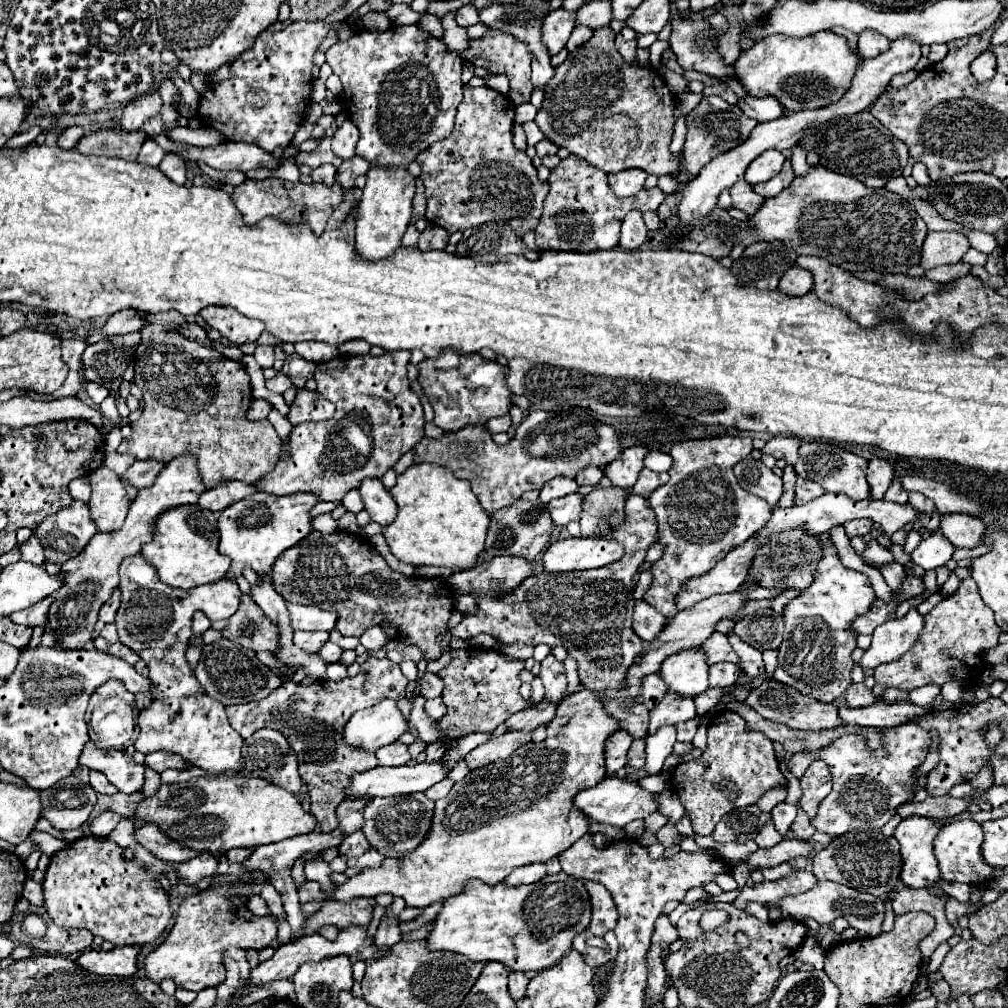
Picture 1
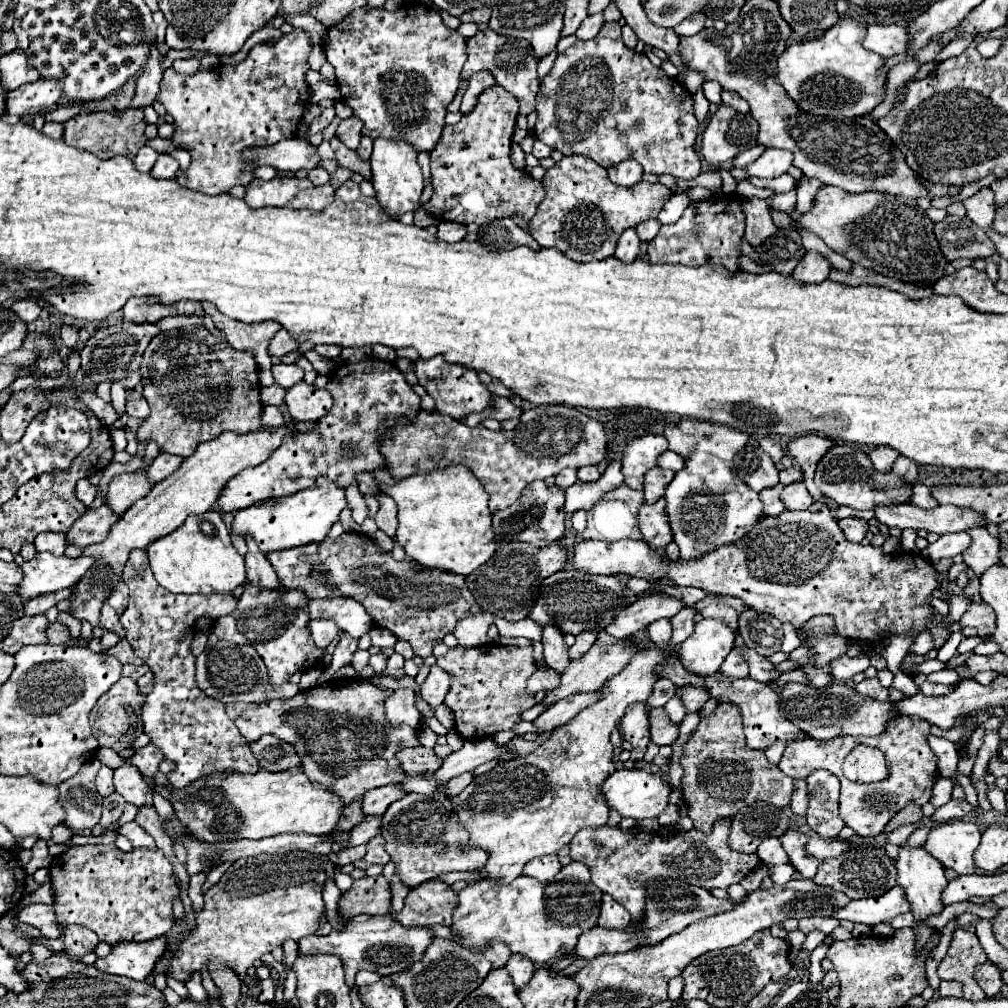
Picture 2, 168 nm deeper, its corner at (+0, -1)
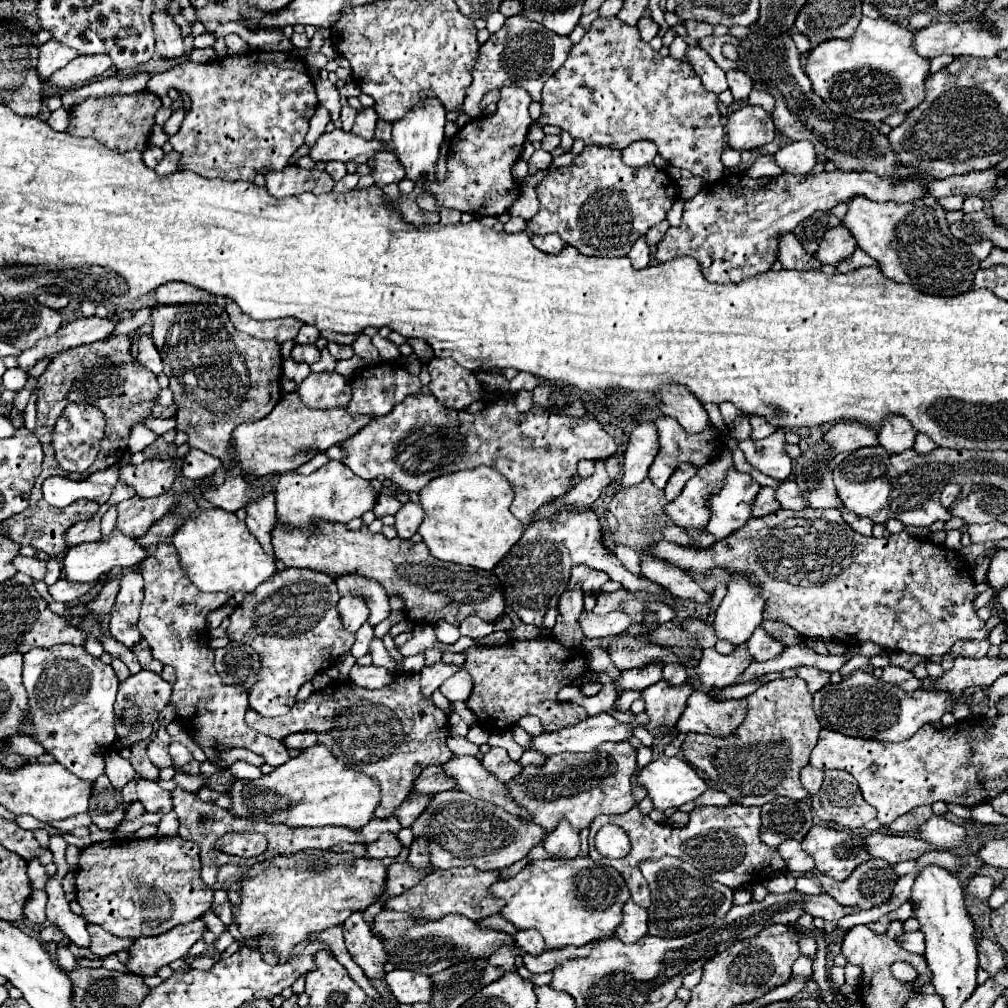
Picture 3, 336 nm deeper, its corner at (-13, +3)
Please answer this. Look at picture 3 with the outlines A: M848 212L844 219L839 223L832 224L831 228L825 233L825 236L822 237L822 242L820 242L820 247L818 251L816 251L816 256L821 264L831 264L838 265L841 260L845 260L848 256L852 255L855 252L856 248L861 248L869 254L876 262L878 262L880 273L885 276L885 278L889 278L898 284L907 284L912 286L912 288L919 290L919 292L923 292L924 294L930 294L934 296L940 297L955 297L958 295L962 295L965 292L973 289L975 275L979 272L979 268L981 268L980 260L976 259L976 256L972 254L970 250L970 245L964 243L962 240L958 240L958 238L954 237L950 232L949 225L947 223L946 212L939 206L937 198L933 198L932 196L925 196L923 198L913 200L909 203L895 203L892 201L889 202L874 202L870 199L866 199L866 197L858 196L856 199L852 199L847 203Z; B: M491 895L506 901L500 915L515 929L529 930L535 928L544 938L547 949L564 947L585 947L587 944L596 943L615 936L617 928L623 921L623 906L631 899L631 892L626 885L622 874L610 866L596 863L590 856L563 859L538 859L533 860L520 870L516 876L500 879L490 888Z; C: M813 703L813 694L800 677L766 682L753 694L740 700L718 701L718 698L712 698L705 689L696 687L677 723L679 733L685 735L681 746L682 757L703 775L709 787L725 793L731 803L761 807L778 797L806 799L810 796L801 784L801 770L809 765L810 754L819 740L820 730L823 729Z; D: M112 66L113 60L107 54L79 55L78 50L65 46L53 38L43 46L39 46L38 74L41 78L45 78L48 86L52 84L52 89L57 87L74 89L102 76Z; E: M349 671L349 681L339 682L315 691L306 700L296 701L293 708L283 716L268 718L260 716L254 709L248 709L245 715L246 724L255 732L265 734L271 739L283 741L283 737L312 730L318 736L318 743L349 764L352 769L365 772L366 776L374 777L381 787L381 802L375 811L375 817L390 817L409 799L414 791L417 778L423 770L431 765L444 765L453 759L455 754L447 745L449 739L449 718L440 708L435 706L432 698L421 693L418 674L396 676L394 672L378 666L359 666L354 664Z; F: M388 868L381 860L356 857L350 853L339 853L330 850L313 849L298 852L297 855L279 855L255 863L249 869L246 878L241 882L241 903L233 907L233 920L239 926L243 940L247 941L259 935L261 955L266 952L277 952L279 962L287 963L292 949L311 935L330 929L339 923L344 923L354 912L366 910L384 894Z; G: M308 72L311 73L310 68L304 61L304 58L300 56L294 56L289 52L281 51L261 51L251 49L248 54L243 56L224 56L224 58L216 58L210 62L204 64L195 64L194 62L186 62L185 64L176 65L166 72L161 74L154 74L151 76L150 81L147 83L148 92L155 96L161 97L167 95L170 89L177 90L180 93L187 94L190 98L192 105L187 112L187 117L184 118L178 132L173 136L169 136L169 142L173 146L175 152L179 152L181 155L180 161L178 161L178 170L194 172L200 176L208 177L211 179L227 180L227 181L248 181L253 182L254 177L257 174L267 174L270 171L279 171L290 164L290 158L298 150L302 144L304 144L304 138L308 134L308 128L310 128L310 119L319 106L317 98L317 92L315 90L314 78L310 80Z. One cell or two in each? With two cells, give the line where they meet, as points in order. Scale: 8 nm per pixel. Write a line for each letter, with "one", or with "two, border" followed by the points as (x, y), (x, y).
A: two, border (838, 223), (846, 227), (853, 235), (857, 247)
B: one
C: two, border (746, 698), (745, 717), (729, 735), (716, 736), (710, 733), (693, 731), (684, 734)
D: two, border (79, 55), (63, 67), (57, 69), (46, 80)
E: two, border (396, 678), (381, 688), (374, 689), (362, 687), (349, 681)
F: one
G: one

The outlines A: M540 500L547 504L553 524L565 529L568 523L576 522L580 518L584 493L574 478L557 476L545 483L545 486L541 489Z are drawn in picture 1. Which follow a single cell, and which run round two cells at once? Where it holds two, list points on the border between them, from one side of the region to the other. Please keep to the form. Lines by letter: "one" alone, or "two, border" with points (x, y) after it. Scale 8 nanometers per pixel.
A: two, border (581, 491), (555, 497), (547, 504)

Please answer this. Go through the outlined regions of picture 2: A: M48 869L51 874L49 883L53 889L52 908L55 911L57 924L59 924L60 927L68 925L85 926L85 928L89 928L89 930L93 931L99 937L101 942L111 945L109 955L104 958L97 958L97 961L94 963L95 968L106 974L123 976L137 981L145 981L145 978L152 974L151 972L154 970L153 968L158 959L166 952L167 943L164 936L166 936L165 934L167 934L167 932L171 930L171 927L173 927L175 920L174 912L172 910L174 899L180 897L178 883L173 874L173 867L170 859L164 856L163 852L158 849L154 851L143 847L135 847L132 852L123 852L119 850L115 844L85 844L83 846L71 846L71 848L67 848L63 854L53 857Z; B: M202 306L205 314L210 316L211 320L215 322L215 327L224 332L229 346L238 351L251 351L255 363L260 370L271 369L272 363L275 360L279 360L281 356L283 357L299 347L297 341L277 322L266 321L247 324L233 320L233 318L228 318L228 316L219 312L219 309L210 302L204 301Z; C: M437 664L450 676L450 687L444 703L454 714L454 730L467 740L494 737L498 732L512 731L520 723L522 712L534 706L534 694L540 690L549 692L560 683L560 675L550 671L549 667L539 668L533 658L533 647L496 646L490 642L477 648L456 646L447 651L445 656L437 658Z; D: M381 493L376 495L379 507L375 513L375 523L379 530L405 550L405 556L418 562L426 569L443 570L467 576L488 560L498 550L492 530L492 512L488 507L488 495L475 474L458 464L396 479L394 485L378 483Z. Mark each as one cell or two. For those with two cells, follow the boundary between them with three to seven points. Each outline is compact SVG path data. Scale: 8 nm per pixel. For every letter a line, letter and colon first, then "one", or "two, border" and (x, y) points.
A: two, border (163, 937), (159, 936), (139, 942), (124, 941), (115, 943), (111, 947)
B: two, border (282, 327), (268, 340), (265, 346), (265, 351), (274, 360)
C: two, border (538, 669), (525, 683), (526, 689), (532, 695)
D: two, border (382, 491), (394, 501), (397, 508), (397, 524), (394, 537)

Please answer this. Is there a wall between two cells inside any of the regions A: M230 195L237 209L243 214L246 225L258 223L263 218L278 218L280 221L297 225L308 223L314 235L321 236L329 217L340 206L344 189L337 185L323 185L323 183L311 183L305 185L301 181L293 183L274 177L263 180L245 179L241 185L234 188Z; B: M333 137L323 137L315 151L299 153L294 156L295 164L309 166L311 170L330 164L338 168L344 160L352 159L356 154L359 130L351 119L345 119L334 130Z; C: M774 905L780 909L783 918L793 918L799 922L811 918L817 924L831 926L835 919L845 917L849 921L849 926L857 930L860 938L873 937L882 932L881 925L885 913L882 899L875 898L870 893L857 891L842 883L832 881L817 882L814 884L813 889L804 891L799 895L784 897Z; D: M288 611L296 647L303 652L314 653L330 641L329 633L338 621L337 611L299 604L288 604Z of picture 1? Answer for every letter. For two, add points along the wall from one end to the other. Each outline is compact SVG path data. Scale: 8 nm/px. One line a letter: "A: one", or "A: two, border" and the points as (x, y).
A: one
B: two, border (332, 138), (331, 148), (343, 160)
C: one
D: two, border (293, 631), (299, 629), (307, 631), (327, 630), (329, 632)

